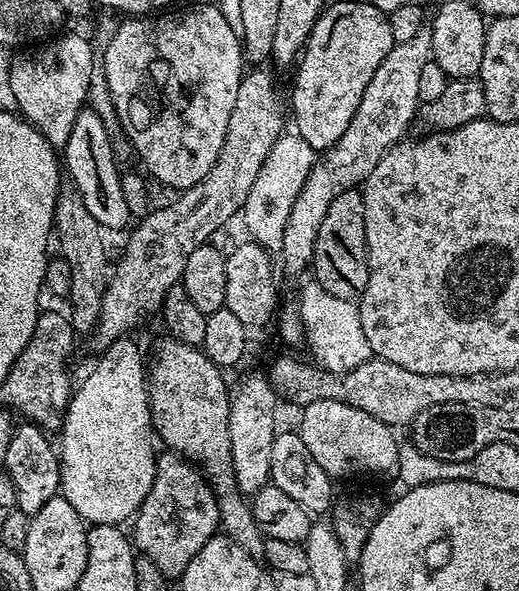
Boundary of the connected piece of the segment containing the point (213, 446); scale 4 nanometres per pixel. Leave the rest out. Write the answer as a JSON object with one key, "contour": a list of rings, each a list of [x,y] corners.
{"contour":[[[166,339],[155,349],[155,362],[149,365],[149,400],[154,436],[164,441],[170,452],[187,458],[201,470],[219,500],[222,532],[245,547],[258,562],[263,561],[264,535],[251,514],[250,504],[239,492],[231,458],[229,411],[232,394],[227,393],[224,370],[206,356],[202,348]]]}

